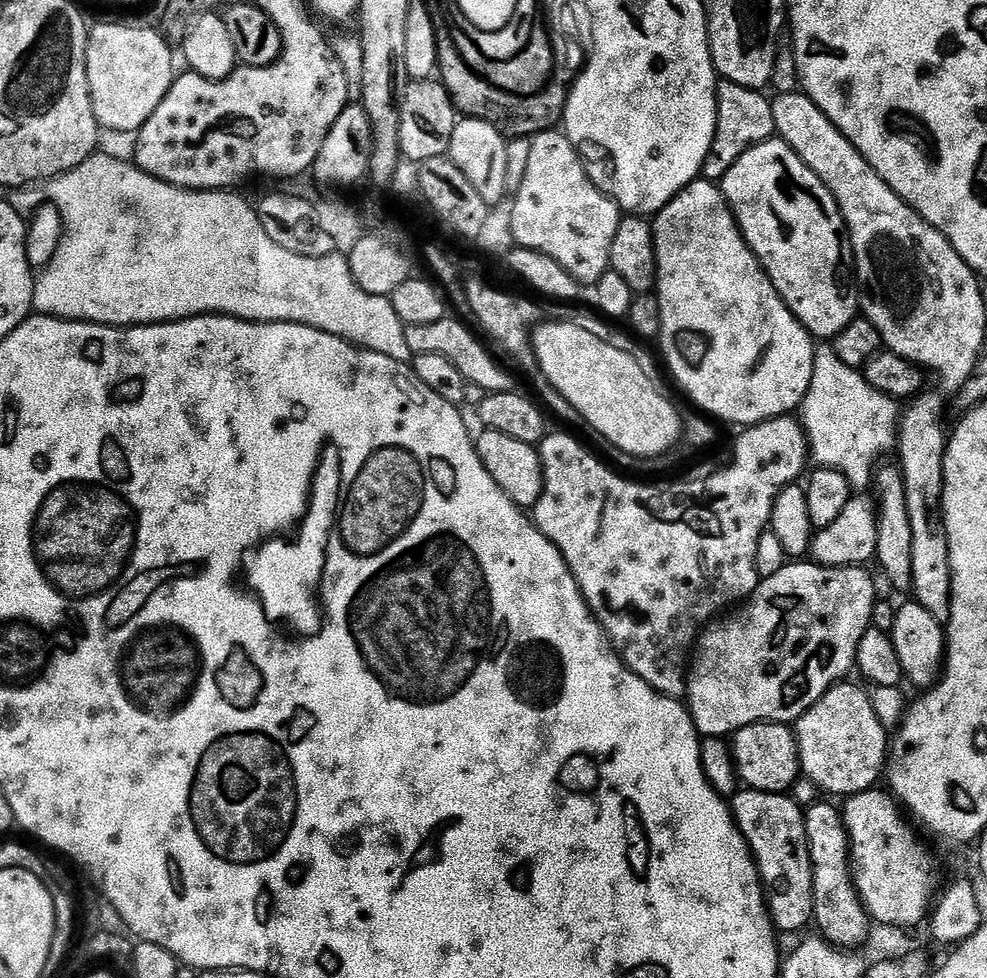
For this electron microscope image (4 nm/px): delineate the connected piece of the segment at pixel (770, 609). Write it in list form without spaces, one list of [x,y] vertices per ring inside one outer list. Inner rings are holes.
[[[789,562],[784,565],[782,570],[778,570],[778,574],[763,577],[760,584],[752,591],[752,595],[743,601],[735,611],[728,614],[733,614],[733,616],[725,615],[719,622],[709,623],[698,637],[698,643],[690,656],[690,667],[686,672],[686,707],[692,713],[696,731],[700,733],[701,737],[722,736],[728,738],[740,728],[757,722],[795,723],[818,698],[828,692],[832,685],[839,683],[845,677],[843,675],[855,667],[858,642],[861,641],[867,628],[871,627],[873,606],[877,602],[878,593],[876,593],[874,580],[868,570],[864,566],[828,568],[824,564],[815,562]]]

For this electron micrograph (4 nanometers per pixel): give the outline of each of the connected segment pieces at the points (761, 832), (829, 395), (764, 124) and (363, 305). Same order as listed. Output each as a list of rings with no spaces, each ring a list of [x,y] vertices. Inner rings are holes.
[[[755,790],[737,791],[731,797],[730,807],[736,825],[756,860],[773,924],[781,933],[796,932],[806,927],[814,916],[814,878],[804,825],[805,809],[791,795]]]
[[[830,346],[817,347],[810,390],[802,405],[811,459],[846,474],[853,489],[864,490],[873,483],[879,460],[897,447],[902,412],[896,407],[893,397],[866,382],[863,371],[843,364]]]
[[[721,79],[716,85],[716,133],[710,146],[710,154],[706,154],[703,179],[713,182],[723,180],[730,166],[746,150],[765,140],[773,139],[776,132],[772,100],[764,97],[763,91],[738,86],[734,82]]]
[[[120,158],[112,160],[104,160],[104,164],[100,164],[100,160],[96,160],[96,164],[88,164],[88,168],[81,168],[80,172],[104,172],[104,176],[108,176],[108,184],[100,184],[100,180],[88,180],[88,184],[84,184],[84,188],[80,188],[80,196],[76,196],[76,204],[72,204],[72,216],[68,216],[68,244],[64,244],[64,248],[57,248],[56,253],[42,271],[35,277],[36,289],[34,290],[34,298],[32,299],[33,309],[42,316],[57,316],[60,320],[82,320],[89,324],[107,324],[113,328],[126,328],[129,326],[143,326],[146,324],[166,324],[174,320],[188,320],[191,316],[234,316],[237,320],[250,320],[253,322],[263,322],[266,324],[305,324],[314,330],[322,330],[331,336],[337,336],[343,340],[349,341],[358,348],[364,348],[368,352],[377,352],[378,354],[386,354],[386,358],[394,358],[398,362],[408,364],[413,359],[414,353],[410,350],[410,345],[406,343],[406,325],[402,322],[402,318],[398,318],[398,314],[394,310],[391,299],[386,296],[375,296],[374,294],[366,294],[366,290],[362,290],[362,286],[358,286],[358,282],[354,282],[354,274],[348,265],[347,255],[341,254],[339,251],[331,252],[325,256],[303,256],[302,254],[294,254],[294,250],[286,250],[286,246],[278,246],[278,242],[274,242],[270,238],[270,234],[266,234],[266,230],[262,230],[262,222],[256,216],[255,207],[250,203],[247,204],[242,197],[239,196],[239,191],[236,190],[209,190],[206,192],[198,192],[187,188],[179,188],[173,184],[162,182],[158,178],[154,178],[150,174],[146,174],[141,168],[136,167],[135,163],[125,162]],[[120,172],[124,172],[124,184],[112,184],[112,176],[120,176]],[[56,264],[60,264],[60,272],[64,272],[64,276],[56,276]]]

